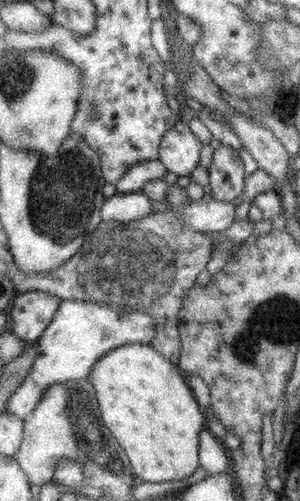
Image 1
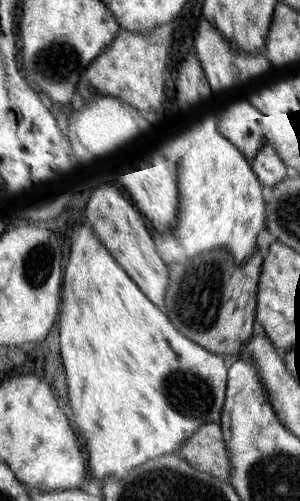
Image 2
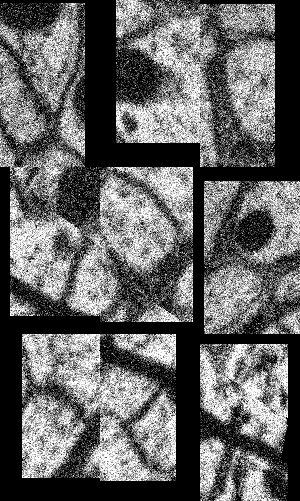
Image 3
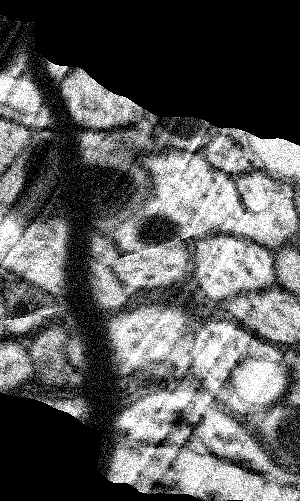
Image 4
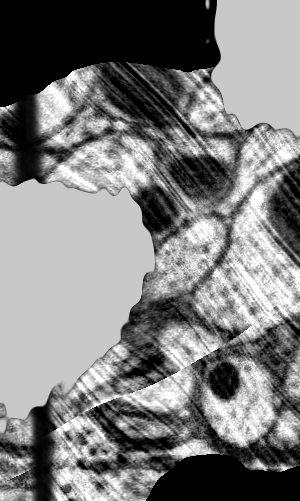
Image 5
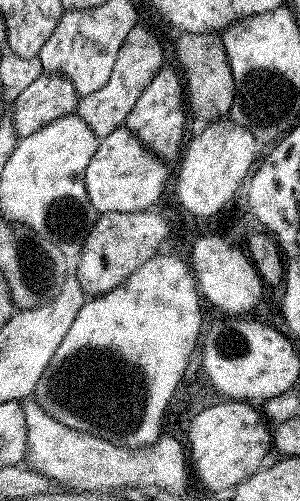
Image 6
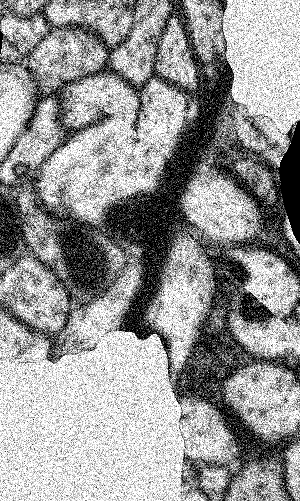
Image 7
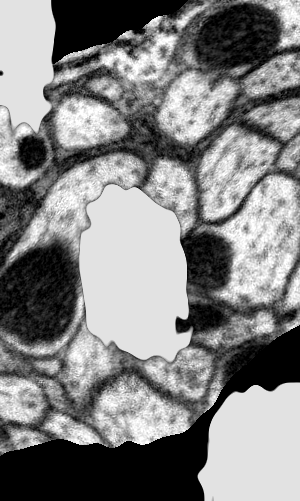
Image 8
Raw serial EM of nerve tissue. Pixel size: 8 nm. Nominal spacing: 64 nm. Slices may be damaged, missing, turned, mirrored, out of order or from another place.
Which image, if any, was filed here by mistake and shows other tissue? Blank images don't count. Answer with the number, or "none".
1

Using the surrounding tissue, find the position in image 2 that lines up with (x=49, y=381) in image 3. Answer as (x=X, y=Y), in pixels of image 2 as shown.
(x=249, y=48)

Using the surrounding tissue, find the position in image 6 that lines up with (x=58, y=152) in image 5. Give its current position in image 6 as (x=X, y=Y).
(x=8, y=146)

